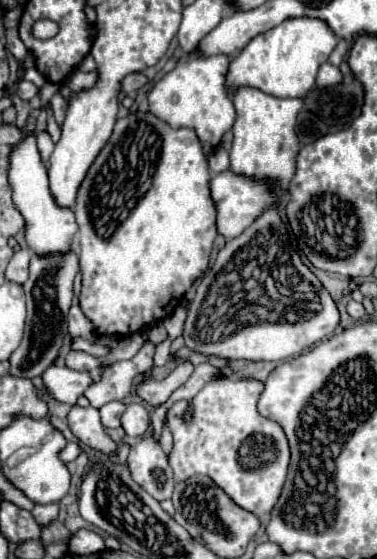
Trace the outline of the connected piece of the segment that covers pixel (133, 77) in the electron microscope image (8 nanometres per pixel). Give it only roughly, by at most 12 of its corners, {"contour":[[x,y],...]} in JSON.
{"contour":[[130,73],[120,81],[122,93],[132,93],[146,83],[142,73]]}

